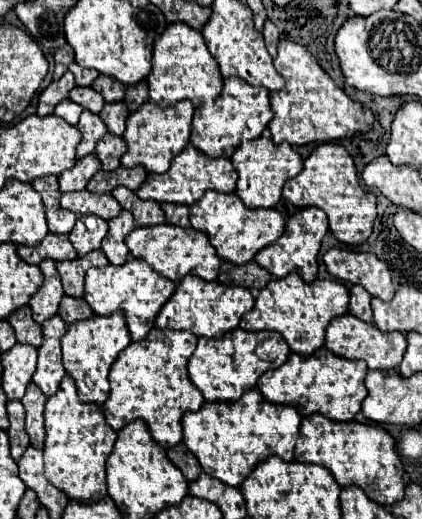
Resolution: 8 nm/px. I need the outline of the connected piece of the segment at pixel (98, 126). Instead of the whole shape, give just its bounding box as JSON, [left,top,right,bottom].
[77,110,107,158]

